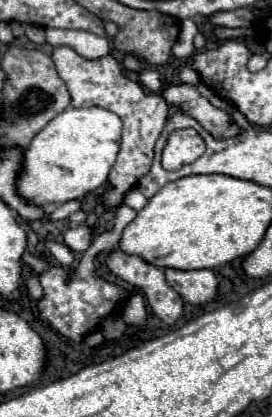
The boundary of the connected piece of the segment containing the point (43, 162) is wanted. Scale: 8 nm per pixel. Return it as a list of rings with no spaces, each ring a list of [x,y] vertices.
[[[70,107],[62,111],[34,135],[32,143],[24,151],[22,169],[16,177],[16,193],[36,207],[84,199],[88,193],[106,183],[106,177],[116,161],[120,131],[122,121],[118,115],[102,107]]]

